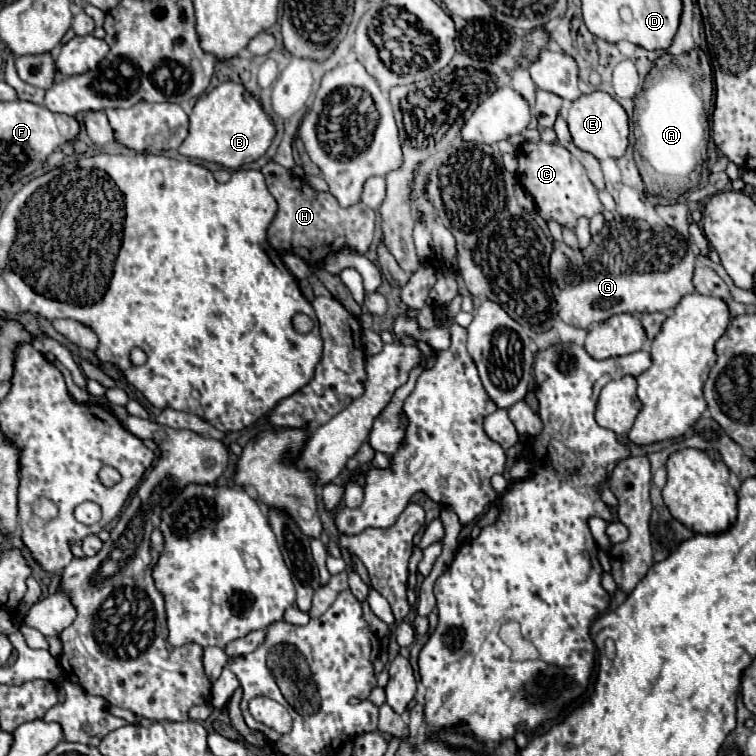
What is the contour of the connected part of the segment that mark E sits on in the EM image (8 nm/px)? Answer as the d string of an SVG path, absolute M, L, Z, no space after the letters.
M591 92L591 94L583 94L577 100L573 100L573 104L567 112L567 124L569 124L573 144L579 150L593 154L597 160L603 160L605 156L621 158L629 146L627 112L607 92Z

